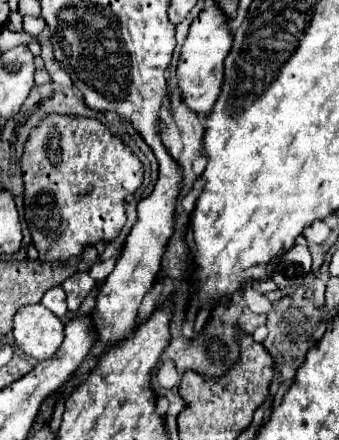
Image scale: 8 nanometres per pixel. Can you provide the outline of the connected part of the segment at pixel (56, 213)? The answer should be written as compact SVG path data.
M46 114L38 126L32 128L24 144L24 154L20 156L20 168L24 180L24 218L42 260L68 260L78 256L88 244L114 240L126 222L126 196L134 194L144 182L142 162L106 124L96 118L66 114Z

